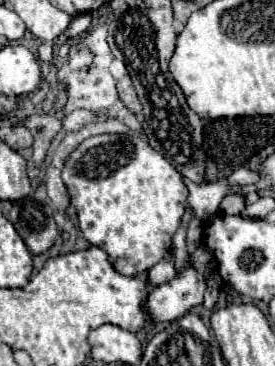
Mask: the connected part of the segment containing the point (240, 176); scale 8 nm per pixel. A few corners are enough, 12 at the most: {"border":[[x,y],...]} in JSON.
{"border":[[241,166],[231,174],[231,182],[255,182],[257,174]]}

